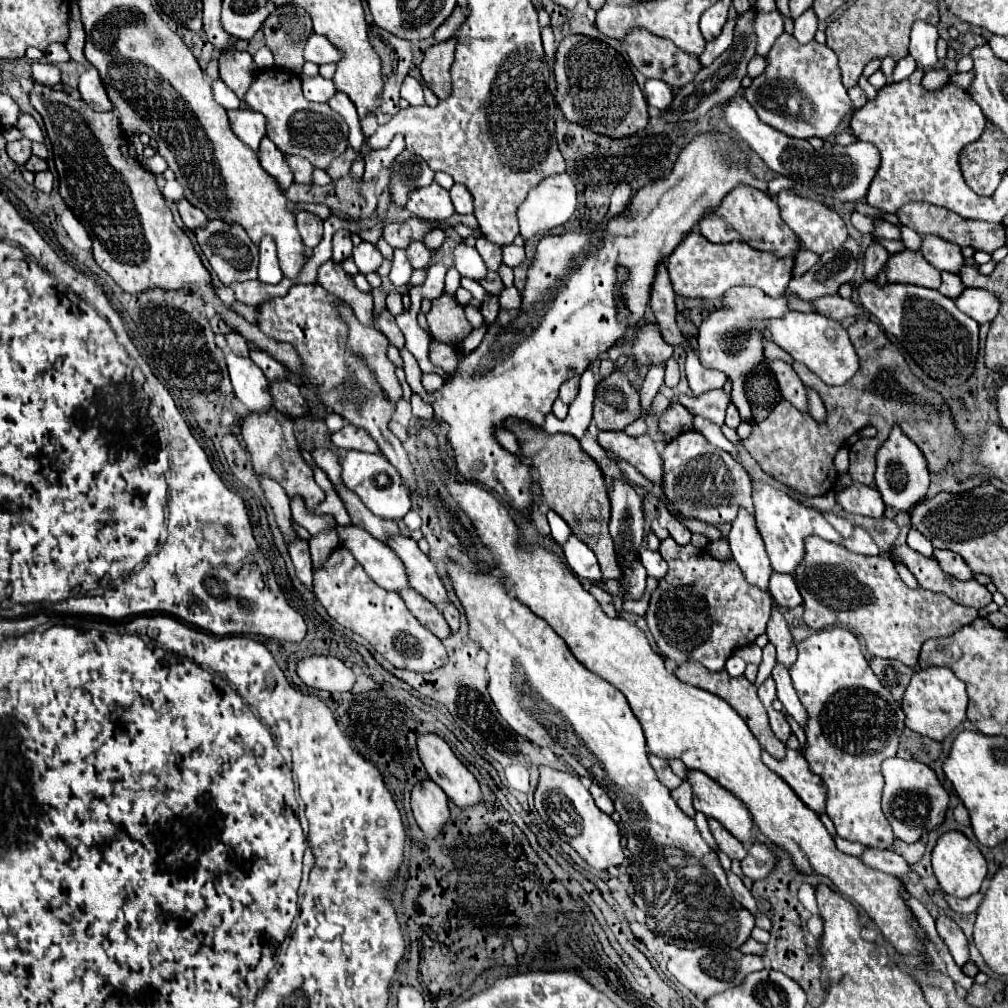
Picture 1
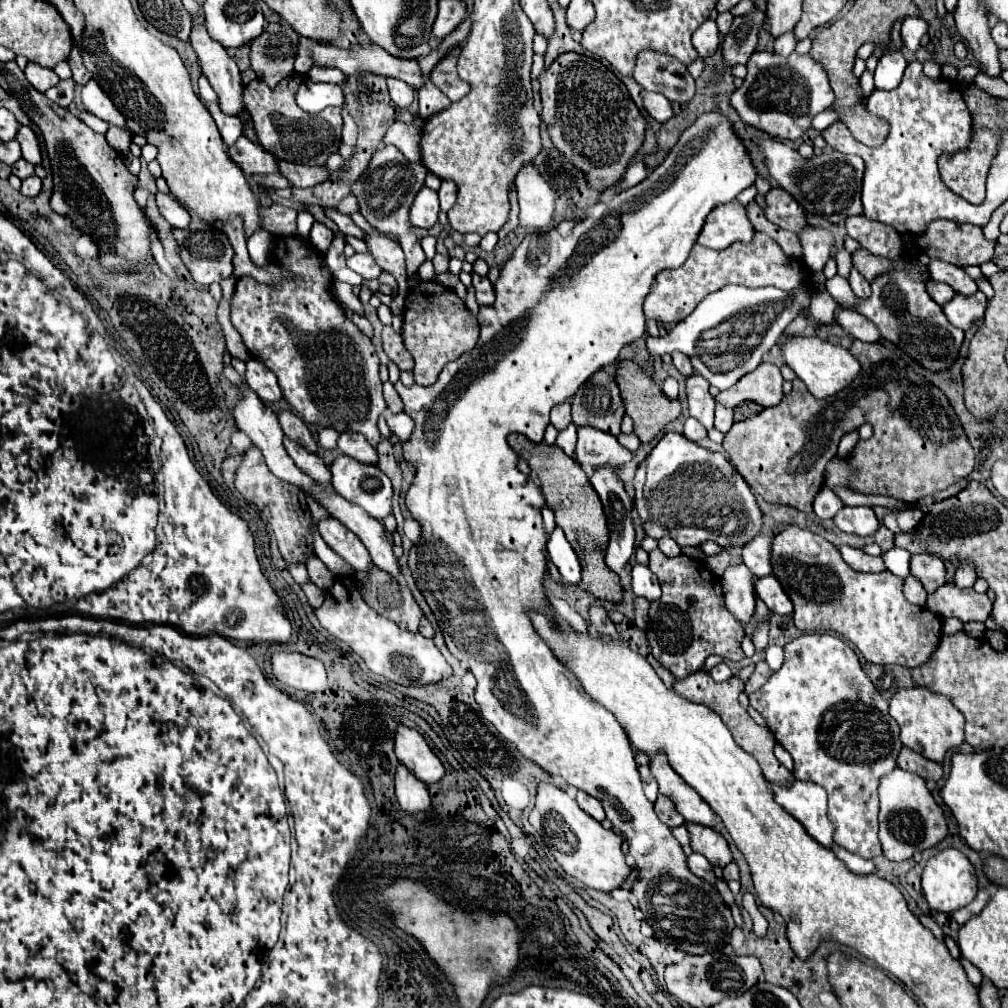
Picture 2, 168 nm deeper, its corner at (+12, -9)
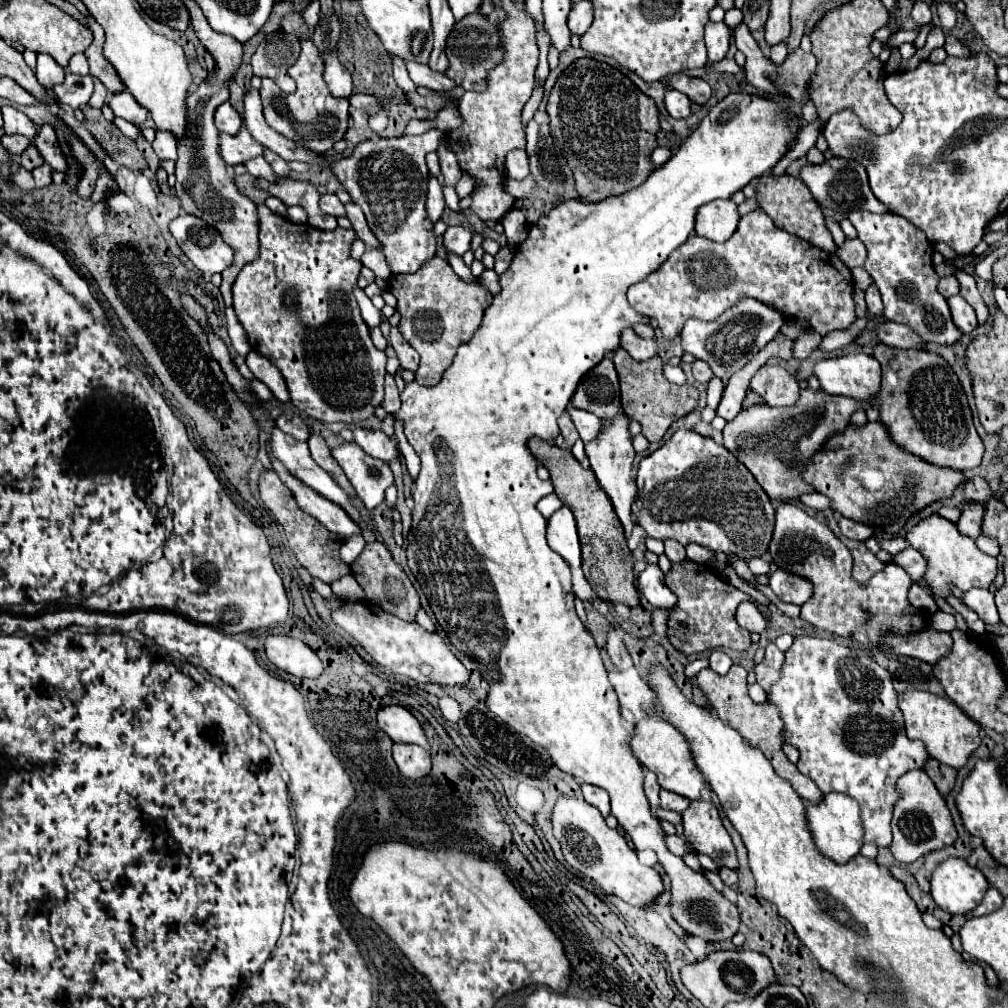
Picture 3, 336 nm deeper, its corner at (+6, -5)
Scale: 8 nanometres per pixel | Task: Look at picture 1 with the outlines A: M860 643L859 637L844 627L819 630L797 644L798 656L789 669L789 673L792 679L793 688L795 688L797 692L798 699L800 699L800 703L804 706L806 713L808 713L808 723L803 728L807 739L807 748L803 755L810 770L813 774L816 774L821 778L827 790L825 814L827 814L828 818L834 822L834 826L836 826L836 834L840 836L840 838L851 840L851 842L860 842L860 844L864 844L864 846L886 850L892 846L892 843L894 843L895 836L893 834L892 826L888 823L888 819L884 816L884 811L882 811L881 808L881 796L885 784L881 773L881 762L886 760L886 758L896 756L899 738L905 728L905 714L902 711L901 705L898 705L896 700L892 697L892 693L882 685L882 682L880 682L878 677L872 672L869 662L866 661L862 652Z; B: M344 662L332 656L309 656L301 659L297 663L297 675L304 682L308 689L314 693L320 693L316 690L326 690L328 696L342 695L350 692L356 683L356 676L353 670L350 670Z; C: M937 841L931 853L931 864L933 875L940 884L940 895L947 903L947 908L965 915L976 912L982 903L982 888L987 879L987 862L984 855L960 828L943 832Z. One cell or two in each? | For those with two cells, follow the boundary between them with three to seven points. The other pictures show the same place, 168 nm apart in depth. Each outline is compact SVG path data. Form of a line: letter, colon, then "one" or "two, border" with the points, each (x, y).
A: one
B: one
C: two, border (981, 890), (965, 897), (940, 892)

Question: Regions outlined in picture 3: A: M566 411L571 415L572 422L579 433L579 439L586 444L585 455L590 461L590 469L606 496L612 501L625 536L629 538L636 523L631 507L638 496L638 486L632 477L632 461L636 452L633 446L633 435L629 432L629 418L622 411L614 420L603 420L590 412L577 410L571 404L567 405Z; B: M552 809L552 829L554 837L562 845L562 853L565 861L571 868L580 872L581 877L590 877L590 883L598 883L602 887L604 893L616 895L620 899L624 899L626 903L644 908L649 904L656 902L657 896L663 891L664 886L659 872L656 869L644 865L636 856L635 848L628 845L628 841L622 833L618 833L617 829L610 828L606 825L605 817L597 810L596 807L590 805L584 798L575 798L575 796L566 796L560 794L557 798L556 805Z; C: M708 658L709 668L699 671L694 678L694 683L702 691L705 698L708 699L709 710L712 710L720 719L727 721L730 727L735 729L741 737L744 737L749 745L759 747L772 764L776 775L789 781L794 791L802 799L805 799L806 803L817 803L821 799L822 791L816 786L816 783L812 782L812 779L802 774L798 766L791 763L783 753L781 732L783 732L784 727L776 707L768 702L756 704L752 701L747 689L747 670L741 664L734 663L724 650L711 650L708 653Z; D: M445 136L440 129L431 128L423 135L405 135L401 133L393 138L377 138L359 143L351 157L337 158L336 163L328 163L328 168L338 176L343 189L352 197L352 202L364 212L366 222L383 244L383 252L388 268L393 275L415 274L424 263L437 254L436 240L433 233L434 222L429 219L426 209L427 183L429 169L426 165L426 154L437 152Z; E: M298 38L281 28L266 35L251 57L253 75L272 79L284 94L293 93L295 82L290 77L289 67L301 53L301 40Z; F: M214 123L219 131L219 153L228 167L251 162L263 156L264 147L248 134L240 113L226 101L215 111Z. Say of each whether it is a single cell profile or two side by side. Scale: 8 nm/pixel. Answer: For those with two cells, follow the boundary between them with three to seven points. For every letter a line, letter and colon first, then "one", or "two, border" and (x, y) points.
A: two, border (603, 420), (602, 432), (597, 438), (586, 444)
B: one
C: two, border (734, 663), (723, 674), (719, 674), (712, 668), (709, 668)
D: one
E: one
F: two, border (243, 126), (235, 135), (219, 133)

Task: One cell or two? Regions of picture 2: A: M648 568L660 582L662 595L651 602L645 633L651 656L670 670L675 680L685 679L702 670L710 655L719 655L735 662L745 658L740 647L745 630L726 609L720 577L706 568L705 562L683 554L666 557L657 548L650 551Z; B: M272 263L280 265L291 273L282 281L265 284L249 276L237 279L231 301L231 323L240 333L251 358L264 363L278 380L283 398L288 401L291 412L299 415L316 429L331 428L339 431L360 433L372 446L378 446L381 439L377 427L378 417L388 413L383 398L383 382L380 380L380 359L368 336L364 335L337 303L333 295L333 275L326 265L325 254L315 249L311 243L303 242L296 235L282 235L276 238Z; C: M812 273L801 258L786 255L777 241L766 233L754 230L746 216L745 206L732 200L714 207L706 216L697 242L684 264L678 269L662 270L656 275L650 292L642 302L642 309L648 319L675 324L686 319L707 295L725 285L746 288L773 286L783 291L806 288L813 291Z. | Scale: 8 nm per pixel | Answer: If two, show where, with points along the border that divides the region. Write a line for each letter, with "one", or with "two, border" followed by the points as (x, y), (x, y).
A: one
B: one
C: two, border (757, 232), (749, 241), (733, 242), (726, 248), (709, 248), (697, 243)

